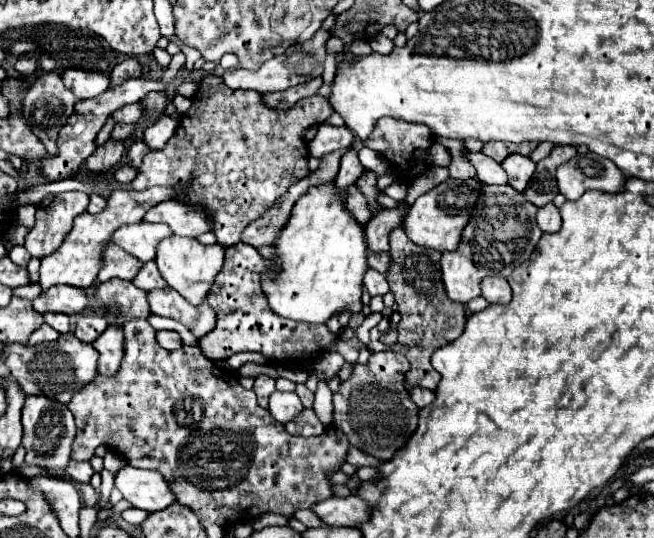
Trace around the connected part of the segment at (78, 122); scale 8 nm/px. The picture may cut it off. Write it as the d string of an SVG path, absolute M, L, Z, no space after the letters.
M99 96L97 98L89 98L89 100L79 100L73 114L69 116L69 122L61 128L59 138L57 138L57 148L59 148L59 156L55 158L45 158L41 160L41 170L45 176L49 176L51 180L61 180L67 178L75 172L79 172L79 166L83 160L87 160L93 152L95 152L95 138L89 138L89 134L95 134L101 130L101 126L105 124L105 120L109 118L109 114L105 116L103 106L99 104Z

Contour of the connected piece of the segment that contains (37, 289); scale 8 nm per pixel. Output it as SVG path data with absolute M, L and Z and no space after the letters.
M31 284L31 286L23 286L23 288L15 288L13 294L21 296L21 298L27 298L27 300L35 300L41 294L41 286L39 284Z

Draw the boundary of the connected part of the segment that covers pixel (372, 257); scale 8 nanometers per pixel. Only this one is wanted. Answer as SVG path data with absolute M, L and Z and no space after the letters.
M369 252L369 266L381 274L385 274L391 266L391 256L389 254L371 254Z

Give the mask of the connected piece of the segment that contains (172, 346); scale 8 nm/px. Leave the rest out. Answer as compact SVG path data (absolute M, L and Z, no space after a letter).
M159 330L157 332L157 342L165 350L177 350L181 346L179 334L177 332L171 332L171 330Z

